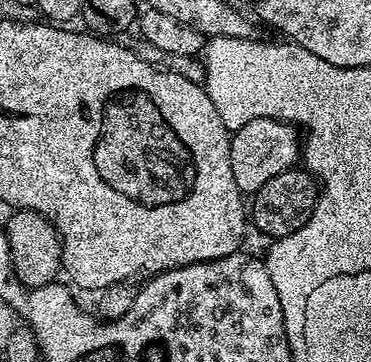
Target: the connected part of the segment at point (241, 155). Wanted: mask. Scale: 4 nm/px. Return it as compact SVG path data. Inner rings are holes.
M277 118L250 120L250 124L242 124L242 128L234 131L231 140L230 168L234 172L234 184L238 184L244 196L256 194L266 180L278 176L278 172L293 169L302 158L302 138L297 127Z

